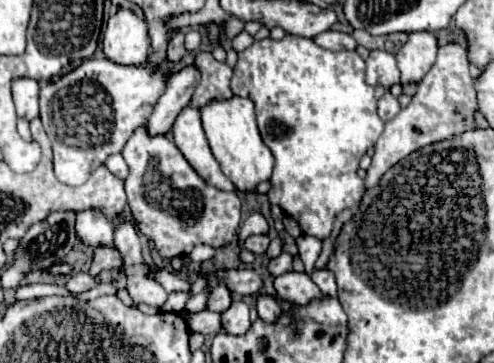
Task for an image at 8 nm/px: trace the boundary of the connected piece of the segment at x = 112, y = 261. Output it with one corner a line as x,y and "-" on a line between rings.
100,246
94,250
94,262
91,263
88,274
96,276
102,270
120,270
122,262
120,262
120,254
116,254
116,248
110,246

